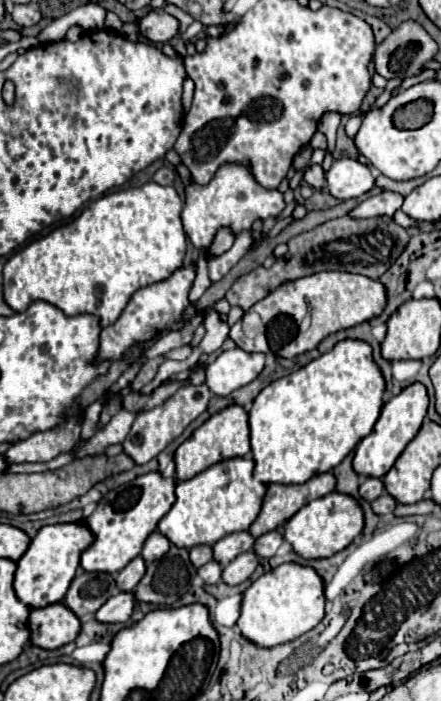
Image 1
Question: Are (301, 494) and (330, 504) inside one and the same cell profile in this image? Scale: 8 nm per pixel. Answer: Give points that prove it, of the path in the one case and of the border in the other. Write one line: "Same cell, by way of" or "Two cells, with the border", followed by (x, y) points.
Two cells, with the border (281, 531), (285, 523), (301, 507), (336, 490)

